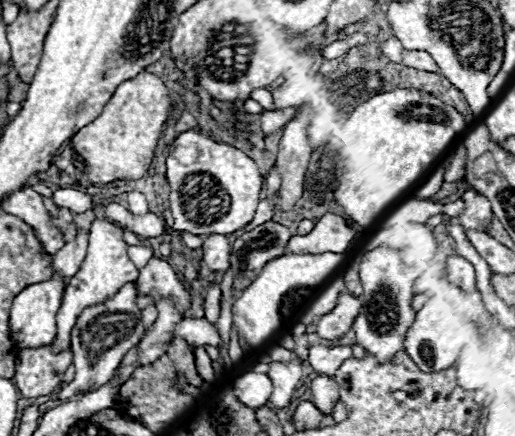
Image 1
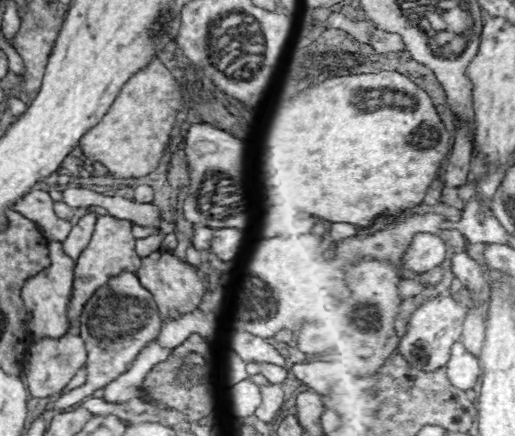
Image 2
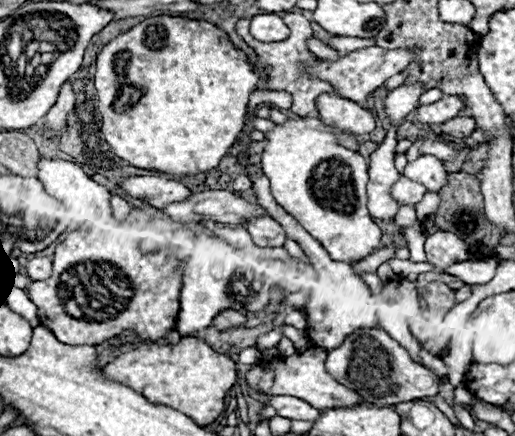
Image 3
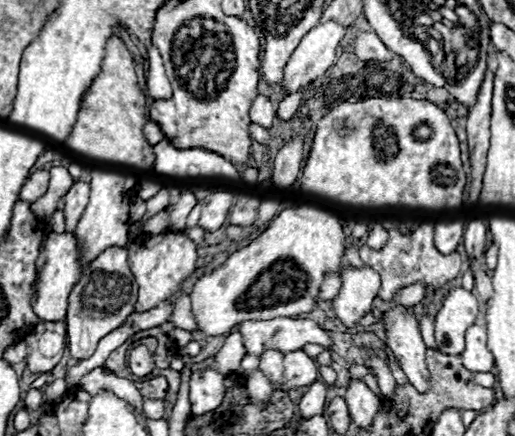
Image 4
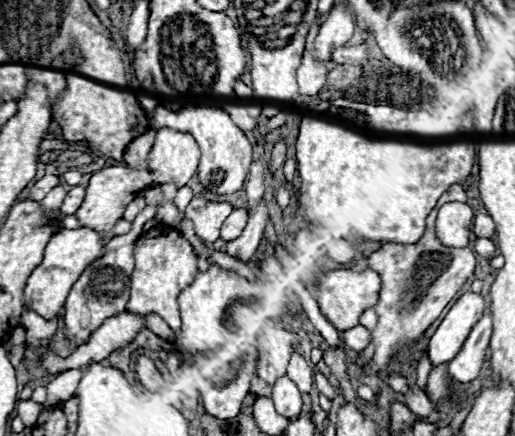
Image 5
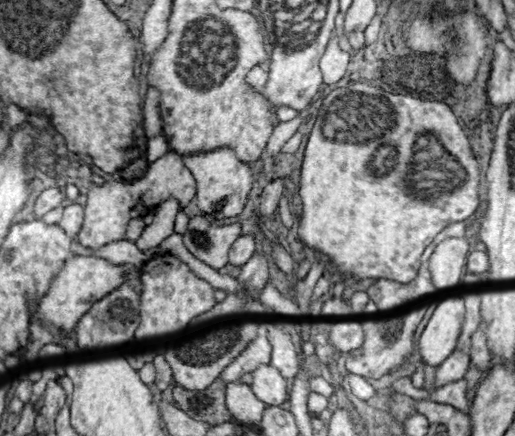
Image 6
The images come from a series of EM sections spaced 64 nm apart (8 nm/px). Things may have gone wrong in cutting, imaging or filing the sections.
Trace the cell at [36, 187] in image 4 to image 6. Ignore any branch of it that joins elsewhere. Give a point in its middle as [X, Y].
[50, 200]

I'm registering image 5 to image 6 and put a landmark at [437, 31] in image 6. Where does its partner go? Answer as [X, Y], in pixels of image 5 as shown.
[425, 39]

